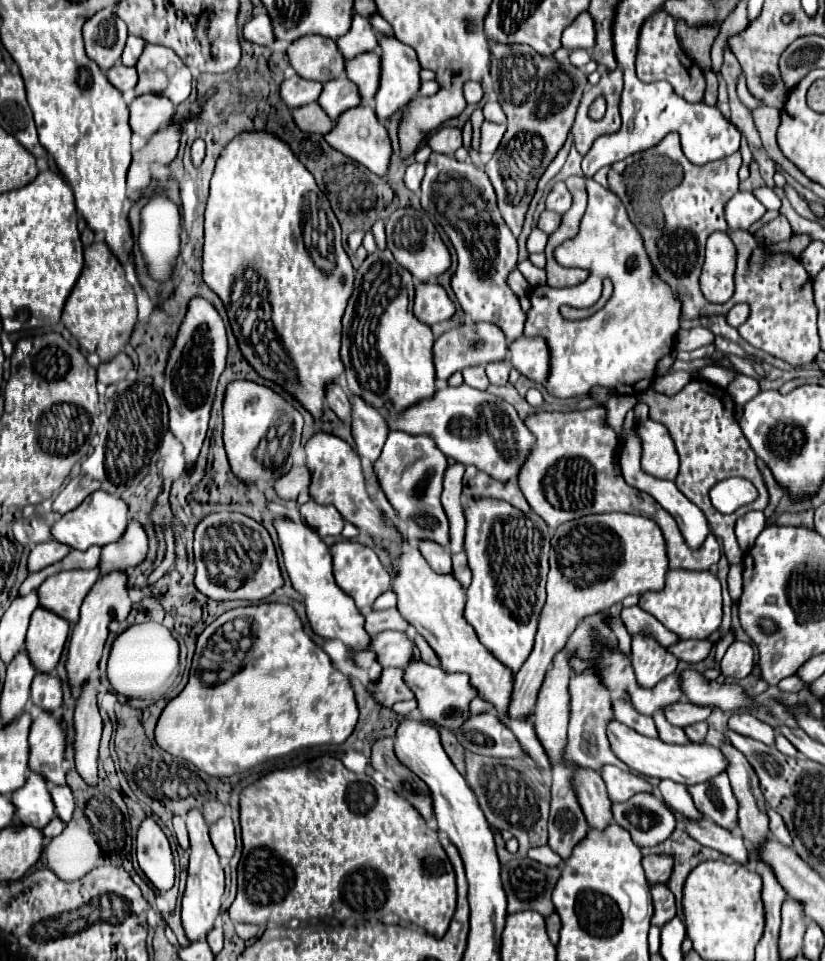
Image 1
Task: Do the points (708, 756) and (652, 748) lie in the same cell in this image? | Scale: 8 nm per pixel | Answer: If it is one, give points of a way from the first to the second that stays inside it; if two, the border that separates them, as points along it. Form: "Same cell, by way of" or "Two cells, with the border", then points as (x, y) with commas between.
Same cell, by way of (680, 757)

